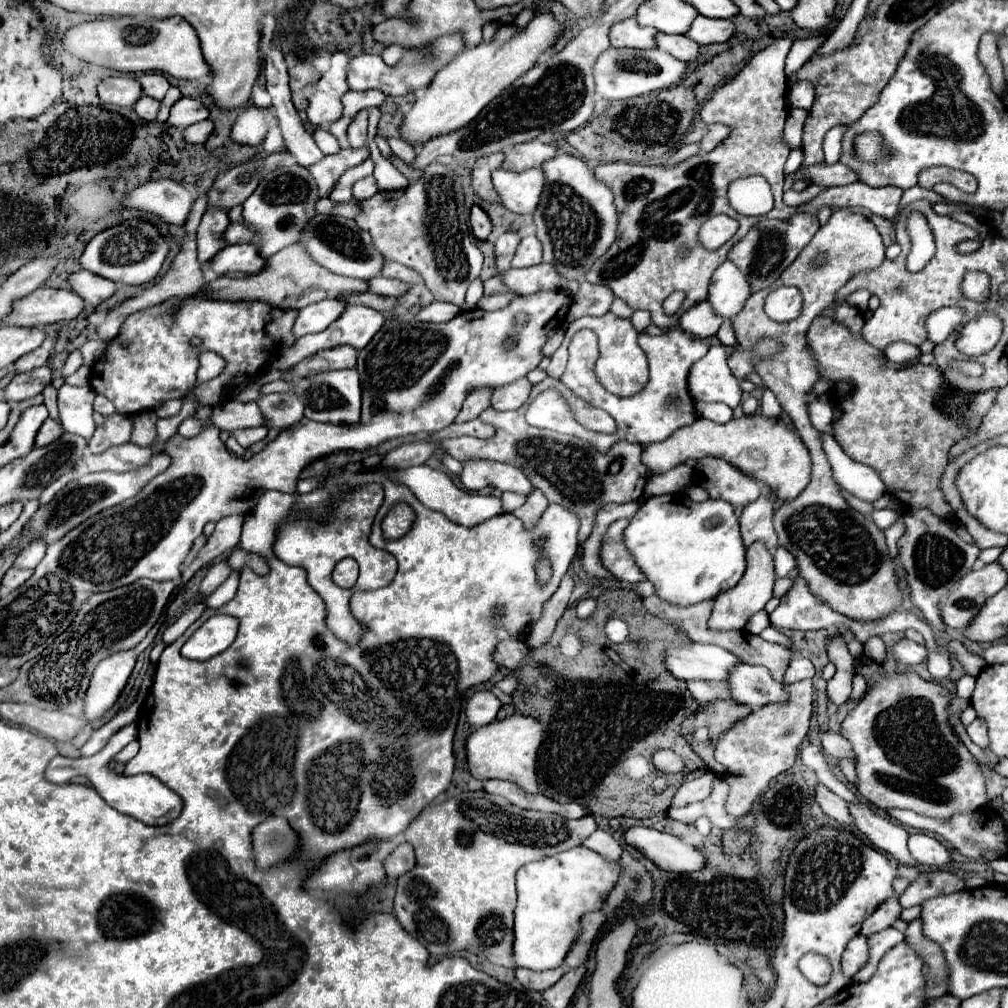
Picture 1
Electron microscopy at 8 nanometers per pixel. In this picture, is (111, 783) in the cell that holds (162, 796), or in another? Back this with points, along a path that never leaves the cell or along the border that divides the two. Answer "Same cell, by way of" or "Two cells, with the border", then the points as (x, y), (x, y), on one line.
Same cell, by way of (136, 790)

